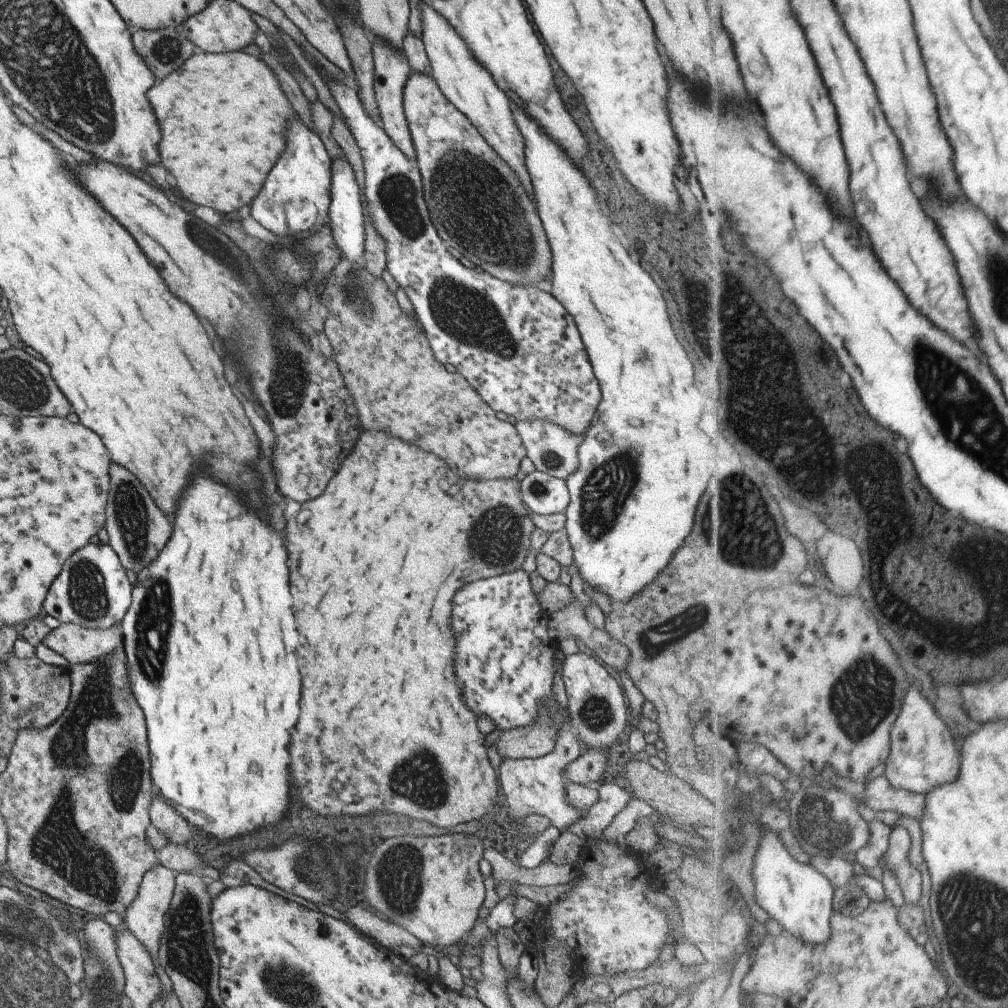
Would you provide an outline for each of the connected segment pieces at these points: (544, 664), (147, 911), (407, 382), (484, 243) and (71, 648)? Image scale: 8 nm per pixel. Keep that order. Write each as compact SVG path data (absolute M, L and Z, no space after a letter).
M518 569L470 582L454 596L452 616L452 628L456 632L458 642L454 670L463 692L463 699L476 716L486 714L494 720L496 728L506 730L535 723L542 713L548 716L549 709L544 706L543 700L547 694L552 693L558 642L550 636L550 616L532 593L529 574L523 569Z
M156 865L154 868L149 868L141 880L141 885L138 891L136 900L127 908L123 925L147 948L147 951L155 960L154 964L159 979L161 980L164 995L173 993L174 988L169 976L160 966L158 951L159 942L165 927L165 914L170 906L173 890L175 887L176 873L164 865Z
M365 266L363 269L360 269L359 271L352 271L346 272L344 275L336 275L334 278L334 282L330 284L330 286L325 285L327 282L327 278L330 276L330 273L326 278L324 278L324 282L322 282L322 286L319 288L318 292L318 300L321 299L324 295L329 296L328 301L328 318L325 320L325 327L323 328L324 334L328 337L328 340L330 341L330 344L332 345L333 350L333 358L337 362L337 365L339 366L340 372L343 374L343 379L346 385L346 388L350 391L350 394L352 395L354 404L357 408L357 415L359 416L359 419L361 420L361 426L366 431L388 431L389 435L397 436L398 439L406 440L408 443L412 443L413 445L416 445L417 447L424 448L426 452L430 452L432 454L436 454L436 456L440 456L440 458L444 458L448 464L450 464L450 468L452 470L456 470L460 476L464 476L464 479L474 479L474 480L482 480L482 479L509 479L510 477L514 478L516 476L516 473L519 470L520 462L522 462L522 458L527 456L523 442L521 441L519 432L516 430L516 427L512 425L511 423L508 423L508 421L500 420L500 418L496 417L496 411L492 410L492 407L489 406L488 403L485 402L484 399L481 398L480 395L477 394L475 391L475 388L464 378L464 376L458 374L454 370L448 369L446 366L444 366L433 354L433 350L429 346L429 340L426 336L426 333L424 332L424 329L420 330L418 328L419 320L416 318L415 315L408 315L406 312L403 312L402 309L400 309L400 306L398 305L398 301L396 301L396 295L392 293L389 289L386 283L384 282L384 279L382 277L375 277Z
M414 71L407 78L403 105L430 220L447 248L456 248L476 266L513 285L534 286L550 278L552 252L516 173L444 96L432 75Z
M61 623L52 629L43 642L61 654L72 665L95 663L111 655L120 645L123 634L120 625L107 629L91 629L72 623Z

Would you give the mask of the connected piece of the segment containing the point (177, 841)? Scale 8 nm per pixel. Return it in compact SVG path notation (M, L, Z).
M156 794L149 808L151 824L166 838L166 844L185 846L197 836L196 831L184 817L181 817L171 805Z

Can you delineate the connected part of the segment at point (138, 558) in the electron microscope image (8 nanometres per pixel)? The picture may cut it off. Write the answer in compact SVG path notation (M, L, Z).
M111 463L109 475L110 490L103 526L108 532L110 548L116 552L122 566L138 574L144 568L148 568L152 560L156 560L160 550L166 546L168 538L172 536L172 524L168 522L166 514L158 510L150 494L136 480L136 476L132 476L128 470L116 463Z

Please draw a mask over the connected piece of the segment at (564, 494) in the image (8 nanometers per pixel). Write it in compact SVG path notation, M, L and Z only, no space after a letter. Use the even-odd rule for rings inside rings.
M538 469L528 473L520 484L522 500L534 514L564 513L570 502L566 481Z

